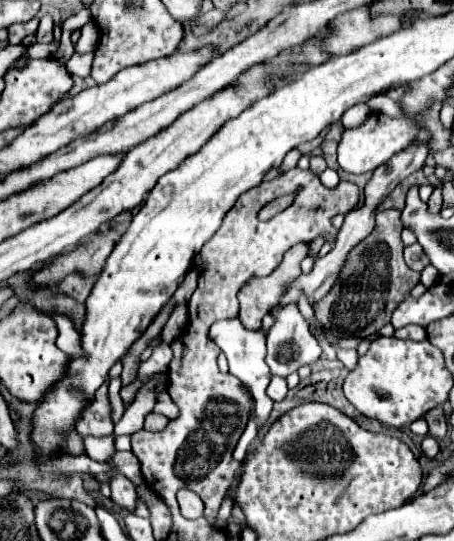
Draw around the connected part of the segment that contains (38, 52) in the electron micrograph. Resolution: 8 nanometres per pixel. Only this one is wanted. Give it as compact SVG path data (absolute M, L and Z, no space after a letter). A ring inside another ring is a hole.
M53 40L51 43L35 43L29 46L24 56L16 62L17 68L23 68L29 59L49 59L53 57L59 47L59 42Z

